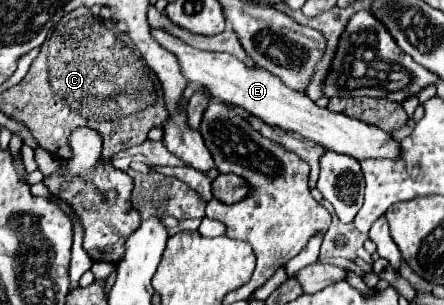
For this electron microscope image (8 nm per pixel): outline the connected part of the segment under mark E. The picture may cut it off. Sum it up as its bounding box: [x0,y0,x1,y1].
[151,29,399,161]

